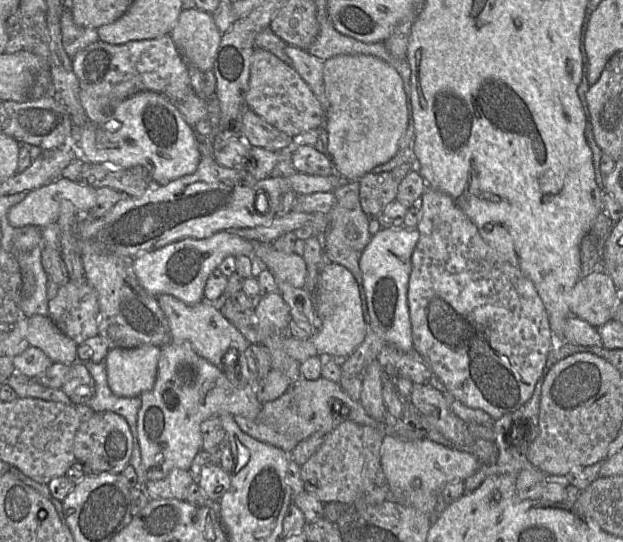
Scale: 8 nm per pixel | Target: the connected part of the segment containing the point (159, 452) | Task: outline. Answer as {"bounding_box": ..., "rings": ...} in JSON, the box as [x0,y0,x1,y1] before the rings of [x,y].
{"bounding_box":[137,341,263,481],"rings":[[[172,341],[161,346],[153,388],[139,397],[141,407],[137,415],[138,442],[142,466],[147,480],[150,481],[163,479],[174,469],[190,471],[194,457],[202,450],[200,426],[205,420],[228,414],[255,421],[263,407],[256,398],[255,388],[233,386],[217,367],[199,356],[189,345],[176,344]]]}

